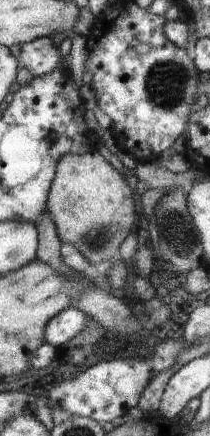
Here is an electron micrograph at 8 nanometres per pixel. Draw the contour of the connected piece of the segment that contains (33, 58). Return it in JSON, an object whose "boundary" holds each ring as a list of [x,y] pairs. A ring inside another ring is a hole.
{"boundary":[[[37,38],[20,47],[21,69],[31,71],[34,76],[52,74],[62,62],[61,51],[51,38]]]}

